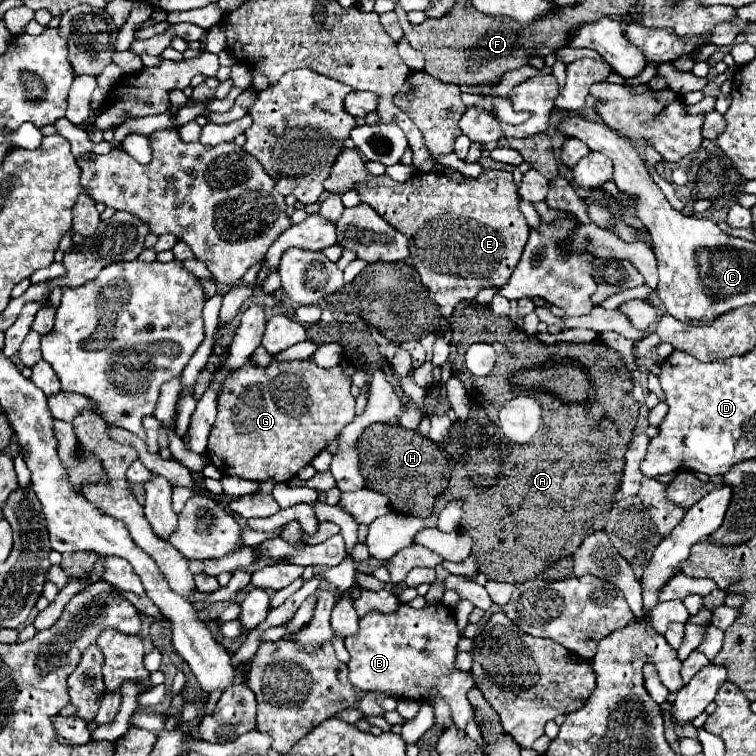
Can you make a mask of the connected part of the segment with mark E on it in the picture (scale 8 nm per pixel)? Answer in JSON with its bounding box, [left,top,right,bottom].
[324,148,530,306]

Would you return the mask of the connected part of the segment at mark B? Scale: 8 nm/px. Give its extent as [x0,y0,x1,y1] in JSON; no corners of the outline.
[344,602,474,734]

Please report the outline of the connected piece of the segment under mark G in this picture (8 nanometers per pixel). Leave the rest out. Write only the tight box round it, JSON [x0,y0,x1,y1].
[208,358,354,482]

